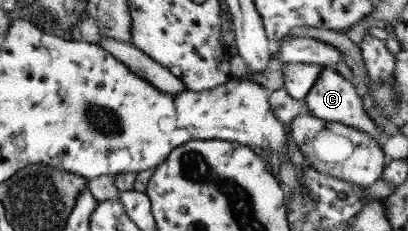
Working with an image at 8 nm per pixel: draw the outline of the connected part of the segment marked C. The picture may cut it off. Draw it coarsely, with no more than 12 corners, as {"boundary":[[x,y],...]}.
{"boundary":[[323,68],[304,98],[308,112],[380,142],[356,87]]}

